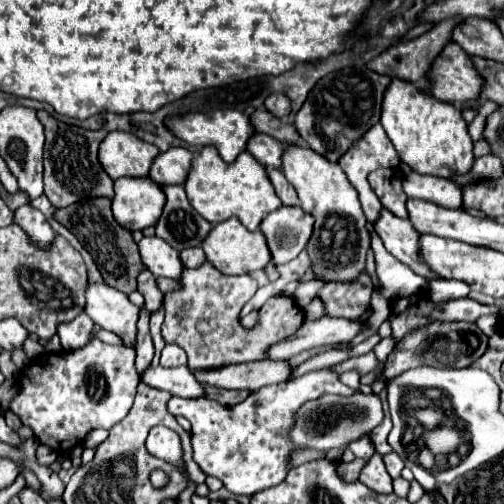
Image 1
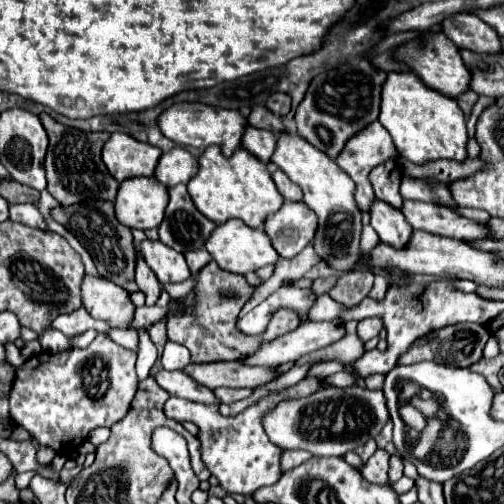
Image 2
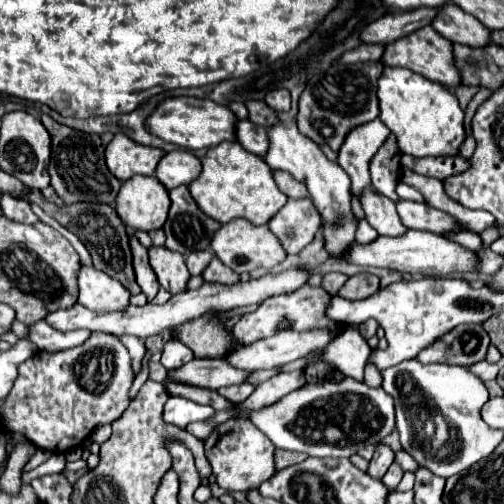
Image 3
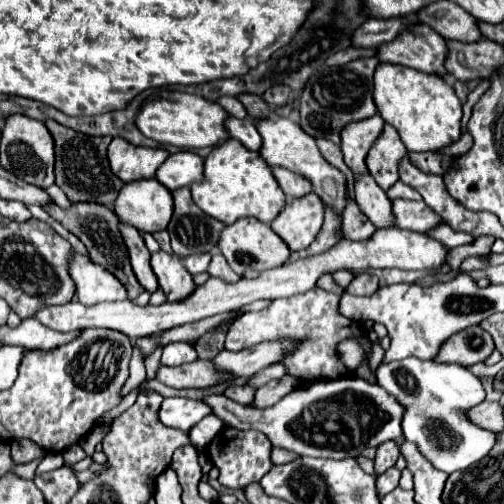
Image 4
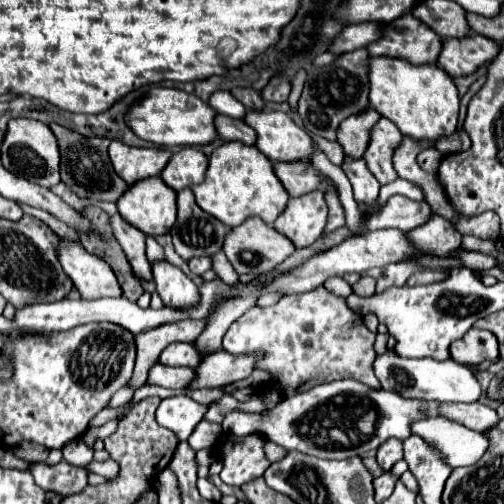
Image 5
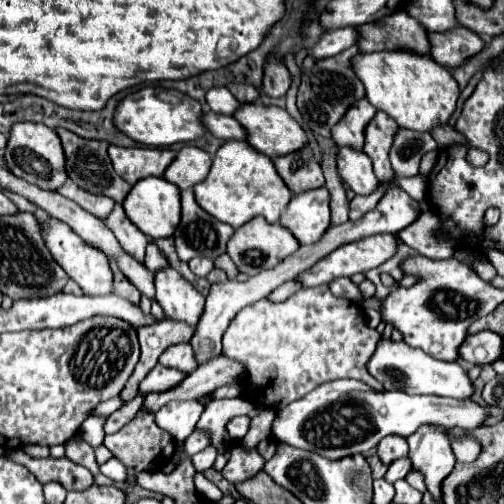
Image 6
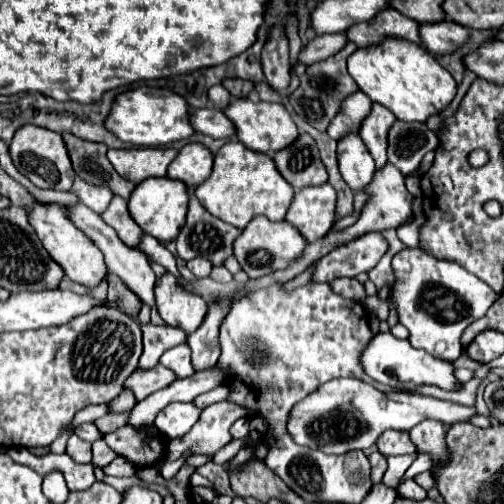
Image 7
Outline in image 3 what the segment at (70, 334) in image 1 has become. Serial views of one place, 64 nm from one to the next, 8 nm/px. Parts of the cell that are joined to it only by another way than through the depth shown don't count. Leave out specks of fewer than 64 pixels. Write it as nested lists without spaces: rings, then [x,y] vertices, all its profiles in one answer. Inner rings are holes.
[[[296,266],[296,268],[288,268],[288,270],[282,270],[278,274],[272,274],[268,272],[266,276],[258,278],[258,280],[248,280],[248,282],[238,282],[238,284],[216,284],[216,282],[206,282],[202,284],[198,290],[188,290],[184,292],[184,296],[172,296],[166,304],[162,306],[154,306],[154,304],[146,304],[146,306],[128,306],[124,310],[116,310],[116,312],[92,312],[88,308],[84,308],[82,304],[74,304],[72,308],[66,308],[66,310],[56,310],[56,312],[50,312],[46,314],[46,322],[56,328],[56,330],[62,330],[62,332],[68,332],[68,330],[78,330],[78,328],[88,328],[88,330],[100,330],[100,332],[108,332],[108,334],[116,334],[116,336],[122,336],[122,334],[132,334],[132,336],[138,336],[140,340],[146,340],[150,336],[156,336],[164,330],[174,330],[190,320],[196,320],[204,314],[210,314],[210,312],[226,312],[226,310],[232,310],[236,306],[248,306],[248,304],[256,304],[256,302],[264,302],[266,298],[272,298],[272,296],[278,296],[278,294],[290,294],[290,292],[296,292],[298,288],[302,288],[308,278],[312,276],[312,268],[308,266]]]

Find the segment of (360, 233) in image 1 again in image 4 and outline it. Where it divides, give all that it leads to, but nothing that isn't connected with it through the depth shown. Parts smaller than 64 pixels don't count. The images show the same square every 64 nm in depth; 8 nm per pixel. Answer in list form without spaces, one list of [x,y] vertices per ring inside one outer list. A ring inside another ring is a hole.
[[[274,116],[274,118],[262,118],[262,120],[256,120],[256,128],[262,136],[262,148],[260,148],[260,154],[262,158],[270,164],[270,166],[284,166],[288,170],[294,170],[294,172],[300,172],[302,176],[310,178],[312,184],[314,184],[314,190],[316,194],[322,198],[324,204],[330,204],[334,210],[342,212],[344,206],[346,206],[346,200],[344,200],[344,188],[346,188],[346,178],[340,170],[336,170],[334,166],[330,166],[316,142],[312,136],[308,136],[298,124],[294,124],[290,118],[282,118],[282,116]]]

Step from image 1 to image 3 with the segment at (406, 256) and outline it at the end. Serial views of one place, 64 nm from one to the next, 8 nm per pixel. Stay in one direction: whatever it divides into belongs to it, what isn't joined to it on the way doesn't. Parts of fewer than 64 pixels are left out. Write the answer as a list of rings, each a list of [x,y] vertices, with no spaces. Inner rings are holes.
[[[372,186],[364,188],[364,192],[360,196],[360,204],[366,214],[366,220],[378,234],[400,236],[400,232],[406,230],[396,214],[394,202],[390,198],[382,196],[380,192],[376,192]]]

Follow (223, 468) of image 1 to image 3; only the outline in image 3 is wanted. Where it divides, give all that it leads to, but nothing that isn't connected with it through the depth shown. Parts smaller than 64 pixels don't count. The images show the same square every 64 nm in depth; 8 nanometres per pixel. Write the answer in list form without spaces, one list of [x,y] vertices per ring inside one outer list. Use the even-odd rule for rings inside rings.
[[[170,396],[164,404],[164,420],[168,424],[176,426],[176,418],[210,418],[214,414],[212,408],[204,406],[204,404],[196,404],[188,398],[180,398],[180,396]],[[228,420],[210,434],[208,440],[204,440],[204,450],[206,458],[212,464],[212,472],[216,474],[216,482],[228,490],[250,490],[258,488],[268,476],[272,476],[274,468],[274,444],[252,424],[248,422],[238,422],[238,420]]]

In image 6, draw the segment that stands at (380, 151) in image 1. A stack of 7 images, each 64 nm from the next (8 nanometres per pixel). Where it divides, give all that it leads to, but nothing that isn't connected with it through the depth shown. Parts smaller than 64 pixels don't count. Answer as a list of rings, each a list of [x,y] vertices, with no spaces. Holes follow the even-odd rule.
[[[366,98],[356,100],[348,108],[348,112],[344,114],[344,118],[332,128],[334,142],[338,146],[362,148],[362,144],[364,144],[364,128],[372,120],[374,114],[376,114],[376,108]]]

